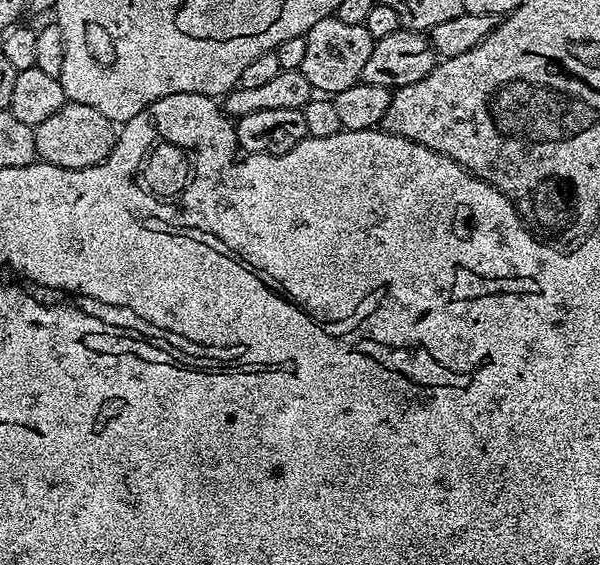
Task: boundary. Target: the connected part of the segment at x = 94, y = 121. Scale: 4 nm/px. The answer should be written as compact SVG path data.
M80 101L66 102L59 113L51 113L33 129L37 158L42 163L50 163L68 171L87 169L99 165L110 155L117 144L118 128L97 107L83 105Z

